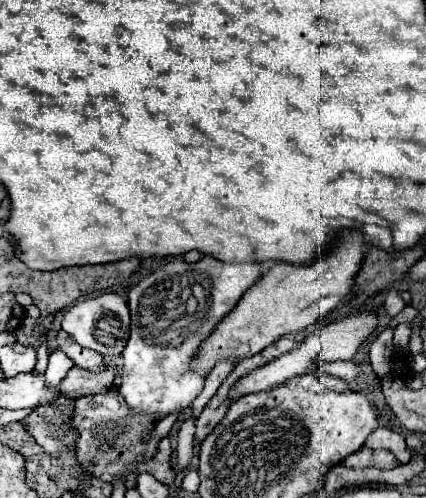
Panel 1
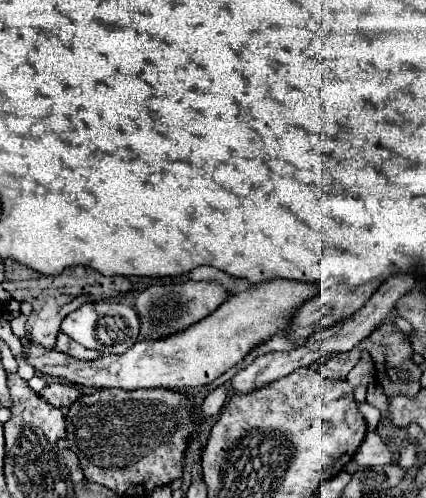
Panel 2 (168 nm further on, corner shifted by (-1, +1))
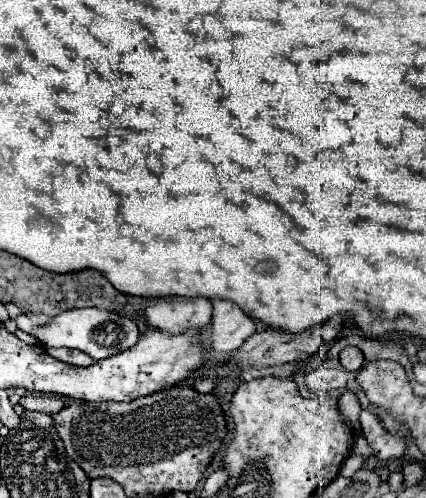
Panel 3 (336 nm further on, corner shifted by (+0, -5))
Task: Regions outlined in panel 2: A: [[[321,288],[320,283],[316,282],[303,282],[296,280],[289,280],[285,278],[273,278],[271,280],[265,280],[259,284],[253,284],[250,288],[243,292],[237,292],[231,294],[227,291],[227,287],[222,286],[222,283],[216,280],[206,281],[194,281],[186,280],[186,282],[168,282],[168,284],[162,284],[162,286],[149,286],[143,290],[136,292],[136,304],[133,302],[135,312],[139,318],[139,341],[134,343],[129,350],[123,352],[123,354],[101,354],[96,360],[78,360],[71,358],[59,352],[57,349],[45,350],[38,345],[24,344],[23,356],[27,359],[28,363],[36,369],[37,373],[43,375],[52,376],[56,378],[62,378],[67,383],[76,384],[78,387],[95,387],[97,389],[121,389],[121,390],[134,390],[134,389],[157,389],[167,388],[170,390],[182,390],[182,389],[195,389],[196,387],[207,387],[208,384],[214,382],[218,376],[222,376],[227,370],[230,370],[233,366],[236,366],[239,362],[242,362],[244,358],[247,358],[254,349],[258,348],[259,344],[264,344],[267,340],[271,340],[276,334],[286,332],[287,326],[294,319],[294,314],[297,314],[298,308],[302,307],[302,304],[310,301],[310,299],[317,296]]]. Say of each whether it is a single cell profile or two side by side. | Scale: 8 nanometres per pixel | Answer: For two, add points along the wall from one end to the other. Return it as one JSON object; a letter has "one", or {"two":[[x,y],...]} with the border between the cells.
{"A":{"two":[[230,295],[212,313],[173,336],[163,337],[160,340],[139,340]]}}

